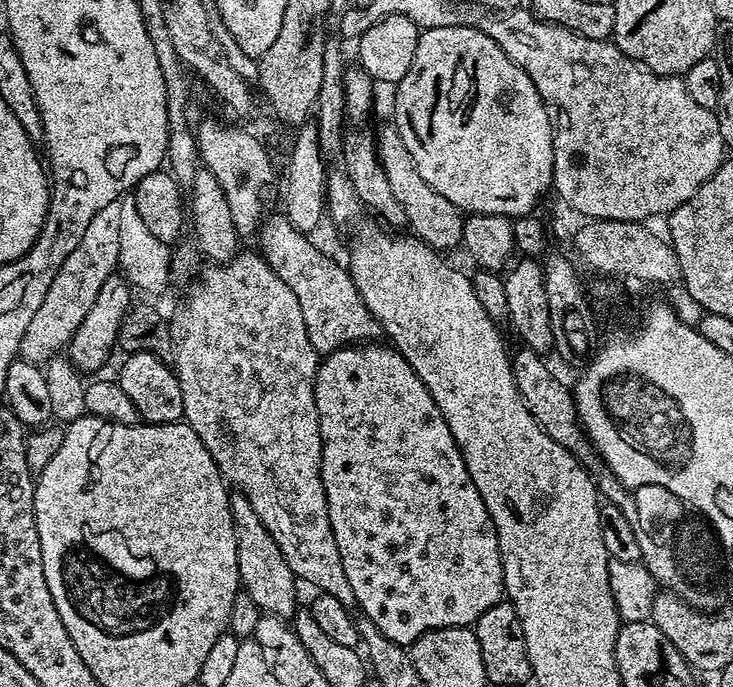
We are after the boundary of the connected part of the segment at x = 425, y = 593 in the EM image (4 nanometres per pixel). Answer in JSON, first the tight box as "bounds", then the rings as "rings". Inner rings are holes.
{"bounds":[316,342,505,646],"rings":[[[357,342],[355,344],[349,344],[346,348],[339,348],[336,352],[329,352],[319,361],[316,369],[316,405],[318,406],[320,433],[322,434],[322,466],[320,467],[320,477],[322,478],[322,486],[326,494],[326,506],[330,514],[330,526],[334,530],[334,542],[338,542],[338,554],[342,558],[342,570],[346,570],[346,582],[350,582],[350,590],[354,590],[356,608],[359,609],[363,616],[370,618],[370,622],[374,622],[374,626],[378,626],[378,630],[382,630],[382,634],[386,634],[386,638],[390,638],[390,642],[411,646],[418,637],[435,628],[467,628],[475,625],[476,620],[482,618],[482,614],[486,614],[486,610],[490,610],[490,606],[500,603],[502,597],[505,595],[504,567],[502,566],[502,558],[500,557],[498,534],[494,530],[490,514],[482,502],[482,494],[478,494],[478,490],[466,470],[466,462],[462,458],[462,454],[450,434],[450,426],[446,426],[446,418],[442,418],[442,410],[438,410],[438,406],[434,402],[430,390],[426,390],[426,386],[418,378],[418,374],[414,374],[410,362],[406,362],[406,358],[401,352],[397,352],[395,347],[387,347],[383,348],[380,342]]]}

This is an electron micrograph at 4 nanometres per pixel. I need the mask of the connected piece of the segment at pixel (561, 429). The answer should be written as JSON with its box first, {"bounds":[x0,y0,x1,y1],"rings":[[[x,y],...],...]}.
{"bounds":[511,346,598,467],"rings":[[[523,346],[518,350],[511,357],[512,373],[515,376],[516,389],[519,390],[524,405],[530,411],[531,416],[538,422],[544,433],[549,434],[550,438],[567,449],[584,467],[594,467],[598,456],[593,443],[583,434],[582,426],[576,415],[573,393],[569,387],[567,390],[558,379],[552,378],[551,372],[541,361],[543,359],[539,353]]]}

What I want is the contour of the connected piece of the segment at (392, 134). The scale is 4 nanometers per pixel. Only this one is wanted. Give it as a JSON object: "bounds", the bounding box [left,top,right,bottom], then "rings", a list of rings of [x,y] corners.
{"bounds":[378,126,465,250],"rings":[[[388,126],[381,130],[380,138],[378,137],[378,153],[391,193],[405,211],[411,235],[437,250],[459,249],[464,238],[465,217],[460,209],[454,206],[454,202],[450,202],[450,198],[442,198],[442,194],[438,194],[438,190],[434,190],[434,186],[430,186],[430,182],[426,182],[426,178],[418,174],[418,166],[414,166],[414,158],[410,158],[410,150],[406,150],[406,142],[402,142],[395,127]]]}

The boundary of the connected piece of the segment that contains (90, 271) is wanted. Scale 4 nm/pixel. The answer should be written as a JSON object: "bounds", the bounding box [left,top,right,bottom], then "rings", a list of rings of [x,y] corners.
{"bounds":[19,200,121,365],"rings":[[[120,200],[110,202],[94,214],[86,226],[85,236],[78,242],[78,247],[66,258],[62,269],[55,276],[47,291],[45,301],[30,320],[20,343],[19,355],[31,364],[41,365],[53,357],[60,346],[67,345],[84,320],[86,314],[98,296],[102,284],[119,267],[119,220],[121,215]]]}

